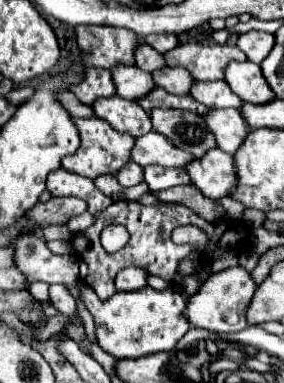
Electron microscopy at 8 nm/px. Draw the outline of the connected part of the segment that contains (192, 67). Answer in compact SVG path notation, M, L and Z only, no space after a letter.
M197 42L179 44L171 52L165 52L163 58L167 66L187 68L195 80L223 80L223 70L229 60L247 60L237 46L201 46Z

